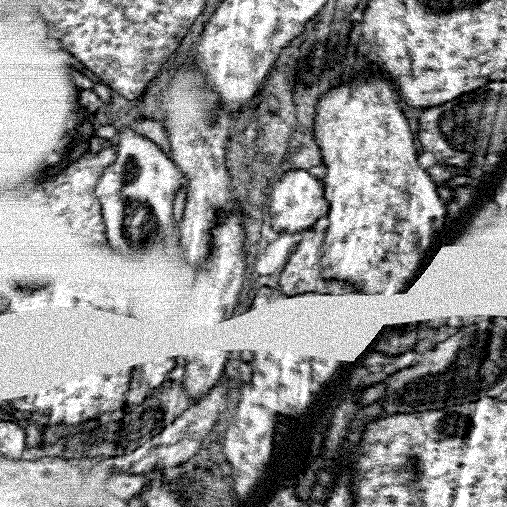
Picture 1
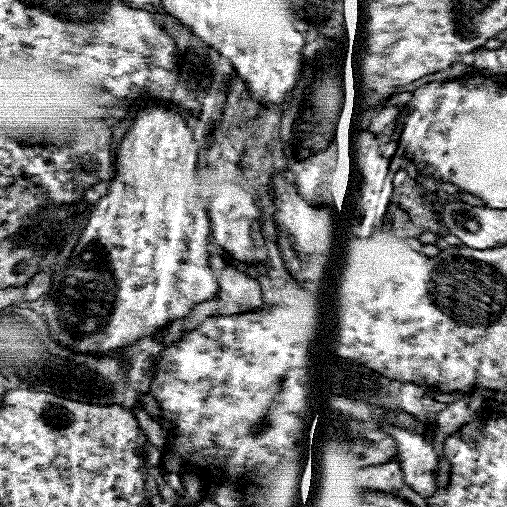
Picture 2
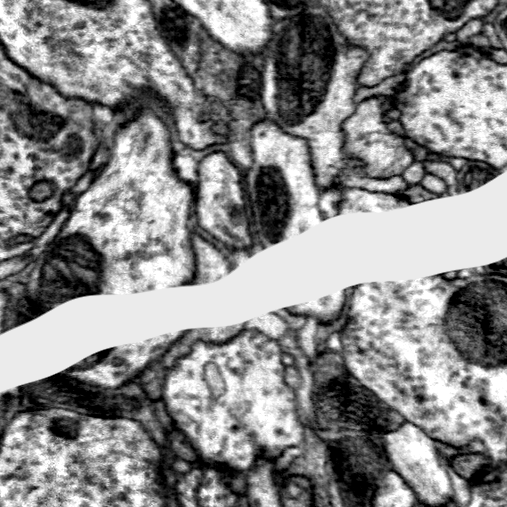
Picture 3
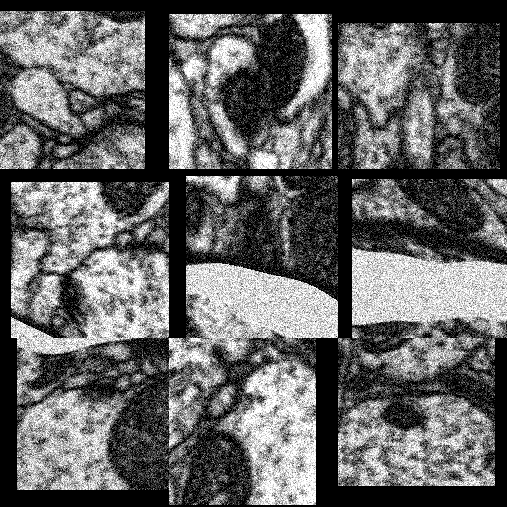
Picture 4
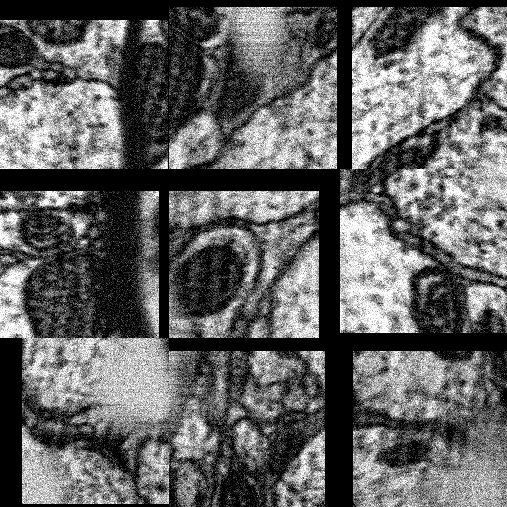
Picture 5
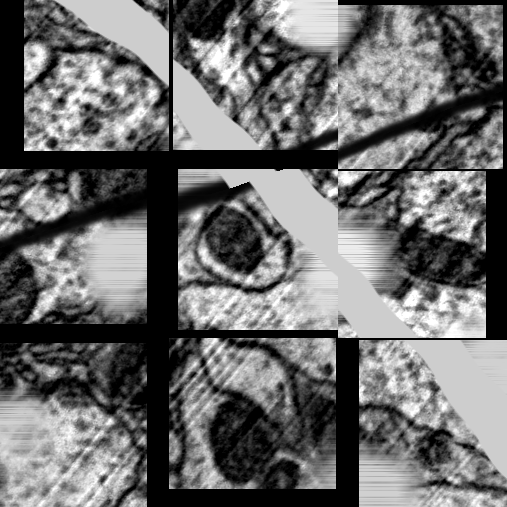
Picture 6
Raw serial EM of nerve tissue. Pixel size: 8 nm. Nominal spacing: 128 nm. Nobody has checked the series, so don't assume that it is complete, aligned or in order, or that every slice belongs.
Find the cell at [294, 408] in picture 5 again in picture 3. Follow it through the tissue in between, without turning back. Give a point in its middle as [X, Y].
[213, 274]

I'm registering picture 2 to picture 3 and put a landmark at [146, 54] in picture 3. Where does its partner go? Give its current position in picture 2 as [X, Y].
[161, 82]

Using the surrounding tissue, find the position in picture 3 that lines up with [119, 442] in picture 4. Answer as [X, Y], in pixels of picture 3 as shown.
[448, 316]

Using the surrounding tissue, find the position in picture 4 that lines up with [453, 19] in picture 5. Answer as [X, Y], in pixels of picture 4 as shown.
[404, 193]

